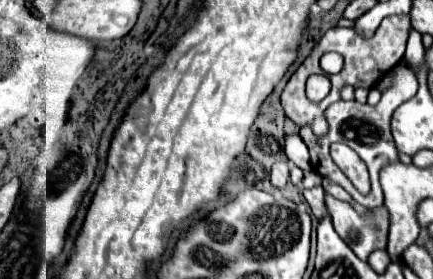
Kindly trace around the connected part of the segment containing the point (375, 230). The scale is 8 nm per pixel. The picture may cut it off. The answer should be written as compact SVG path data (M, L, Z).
M326 195L326 207L330 211L334 229L338 235L342 235L342 239L346 239L346 243L350 243L350 249L358 259L366 261L372 251L386 249L386 207L372 211L370 223L364 221L350 203L330 195Z

